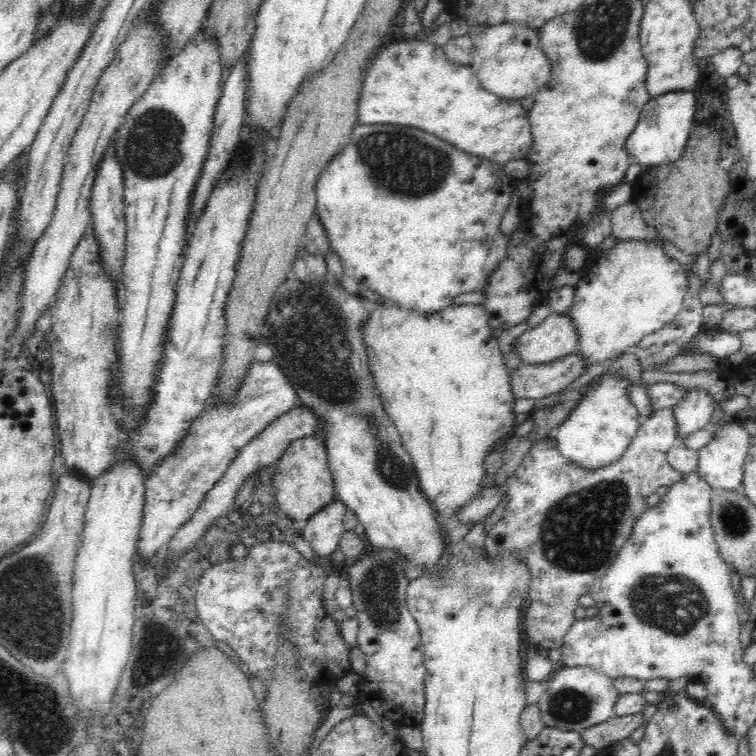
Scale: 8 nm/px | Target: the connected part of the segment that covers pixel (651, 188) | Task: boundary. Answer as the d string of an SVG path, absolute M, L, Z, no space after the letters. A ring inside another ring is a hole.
M714 126L693 127L682 156L671 163L648 167L640 173L632 183L632 202L638 206L641 216L648 227L656 230L663 240L670 241L679 251L686 255L702 254L711 244L712 236L717 230L718 210L722 201L732 189L728 171L718 167L718 149L720 148L720 132Z

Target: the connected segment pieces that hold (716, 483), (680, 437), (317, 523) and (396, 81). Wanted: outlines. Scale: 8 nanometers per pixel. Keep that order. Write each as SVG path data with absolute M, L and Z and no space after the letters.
M742 419L724 423L721 428L713 429L713 439L698 453L698 473L715 490L740 491L743 482L745 458L750 448L750 435L742 425Z
M689 389L673 410L676 421L676 438L679 444L691 433L709 428L710 418L715 410L713 396L700 389Z
M334 496L332 502L316 510L308 520L302 523L301 534L307 540L312 555L328 556L338 549L342 533L345 504Z
M405 38L386 48L376 48L370 54L370 66L364 72L364 82L358 94L358 122L356 124L404 124L426 130L468 154L504 165L509 160L526 159L533 145L528 113L520 101L506 100L486 91L474 76L469 65L450 60L443 47Z

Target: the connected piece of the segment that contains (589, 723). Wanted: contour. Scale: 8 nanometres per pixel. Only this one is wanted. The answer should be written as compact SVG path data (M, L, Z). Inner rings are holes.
M562 666L549 680L548 688L538 702L545 726L580 733L615 716L614 704L620 694L614 689L613 680L608 676L590 667Z

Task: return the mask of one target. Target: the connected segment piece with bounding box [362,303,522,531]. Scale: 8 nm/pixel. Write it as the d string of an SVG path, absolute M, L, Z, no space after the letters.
M452 303L434 314L424 315L421 312L410 312L410 310L404 310L396 304L378 304L374 308L374 312L370 314L370 318L366 320L366 326L362 328L362 338L364 338L364 344L366 344L366 356L368 356L368 362L370 362L370 372L374 376L374 383L382 399L384 410L391 417L391 420L395 424L397 431L401 434L401 441L406 452L412 457L415 471L418 475L418 483L420 483L420 489L426 495L426 498L430 501L431 506L437 512L438 520L440 521L441 528L447 531L453 526L451 519L452 514L462 508L466 502L470 501L470 498L474 498L476 494L480 492L480 483L484 478L484 465L482 460L486 458L486 454L490 454L496 446L496 442L504 440L506 434L512 434L517 423L521 421L521 417L512 413L512 403L515 401L512 397L512 391L510 391L510 375L508 375L508 367L505 365L503 354L500 351L500 342L498 341L496 334L492 333L492 329L489 325L489 314L483 304Z

